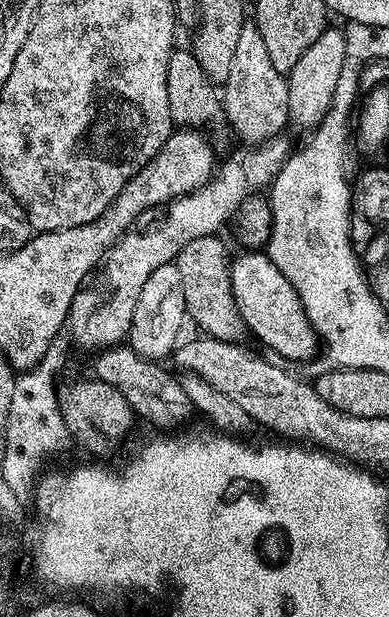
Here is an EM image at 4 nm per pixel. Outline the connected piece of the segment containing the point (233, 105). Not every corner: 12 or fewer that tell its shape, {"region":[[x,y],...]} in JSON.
{"region":[[243,26],[220,90],[246,141],[287,129],[286,79],[257,26]]}

